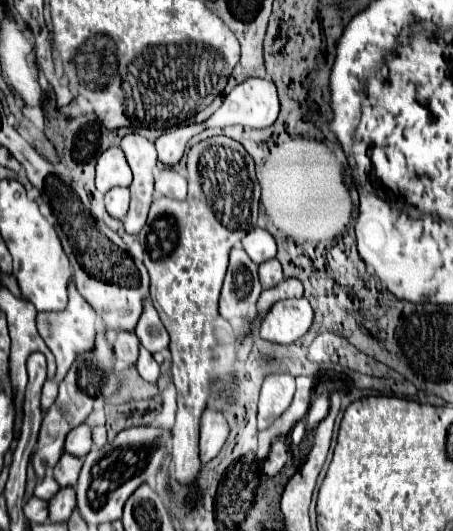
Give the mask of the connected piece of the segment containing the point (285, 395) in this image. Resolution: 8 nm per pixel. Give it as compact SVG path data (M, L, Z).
M269 375L263 381L261 397L259 397L259 429L267 429L277 417L285 413L291 405L295 393L295 377L293 375Z

